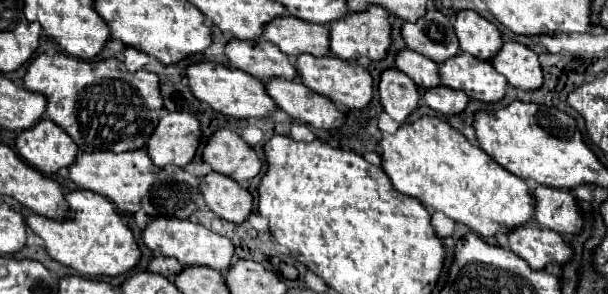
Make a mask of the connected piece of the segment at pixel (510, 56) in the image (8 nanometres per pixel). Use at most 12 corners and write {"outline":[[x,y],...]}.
{"outline":[[505,43],[491,63],[515,89],[543,85],[537,53]]}

